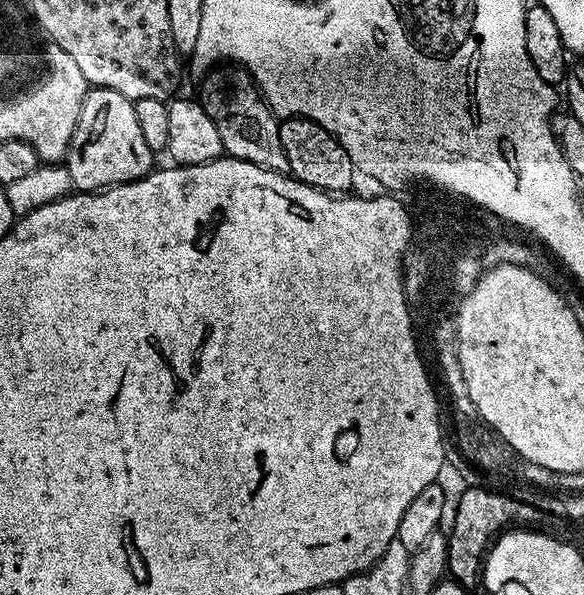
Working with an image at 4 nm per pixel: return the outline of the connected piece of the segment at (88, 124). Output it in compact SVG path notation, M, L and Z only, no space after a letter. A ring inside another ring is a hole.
M91 87L80 108L76 130L66 151L64 166L72 174L75 189L101 192L117 184L131 184L155 171L156 153L148 150L148 142L140 131L134 101L111 88Z

